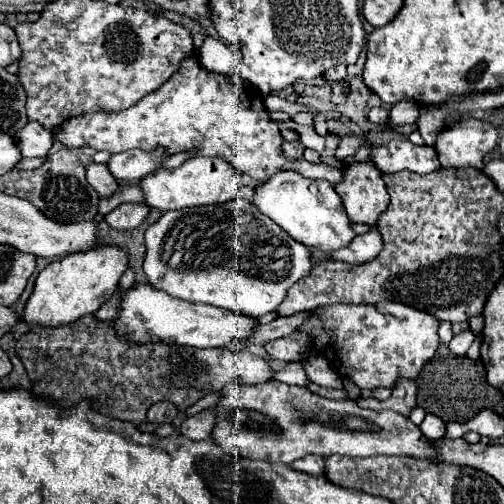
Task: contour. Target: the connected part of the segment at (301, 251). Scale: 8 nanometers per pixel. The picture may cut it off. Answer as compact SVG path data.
M235 198L233 202L225 204L165 212L153 226L147 228L145 248L147 252L143 270L149 284L155 288L187 302L203 302L251 318L273 312L285 298L285 292L297 280L309 274L313 266L309 248L297 244L287 232L283 232L281 226L277 226L243 198Z

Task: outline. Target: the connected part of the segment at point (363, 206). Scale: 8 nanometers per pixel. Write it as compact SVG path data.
M369 160L351 162L345 166L343 180L335 186L335 192L341 196L343 206L353 222L375 226L381 212L389 206L389 194L381 172Z

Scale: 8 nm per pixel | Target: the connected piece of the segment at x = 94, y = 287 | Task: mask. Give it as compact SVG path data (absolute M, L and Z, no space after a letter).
M105 244L89 252L77 252L51 262L37 276L35 290L25 304L23 322L29 326L65 326L81 316L93 314L101 304L105 304L119 286L123 272L127 270L129 254L115 244Z

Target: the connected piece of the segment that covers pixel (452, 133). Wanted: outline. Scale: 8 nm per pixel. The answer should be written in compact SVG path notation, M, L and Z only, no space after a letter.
M459 120L437 138L443 168L483 168L483 158L497 146L497 130L489 122Z

